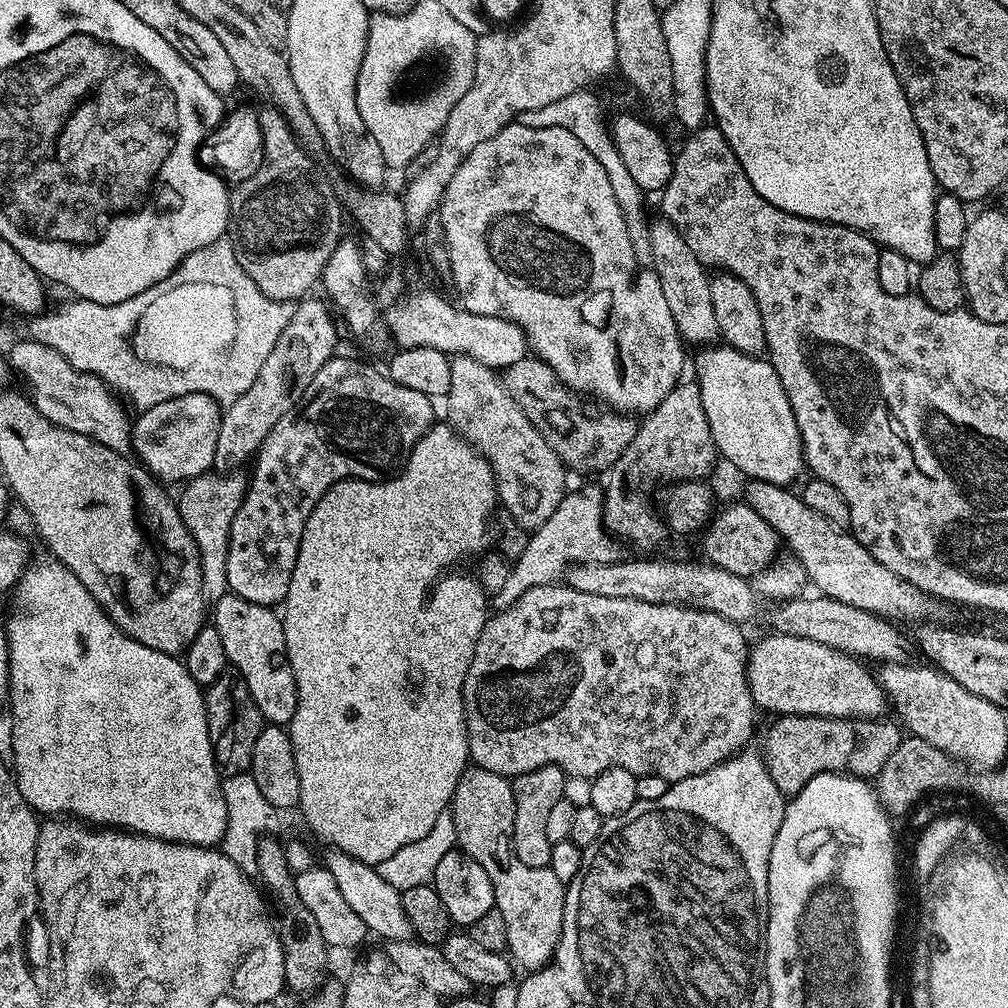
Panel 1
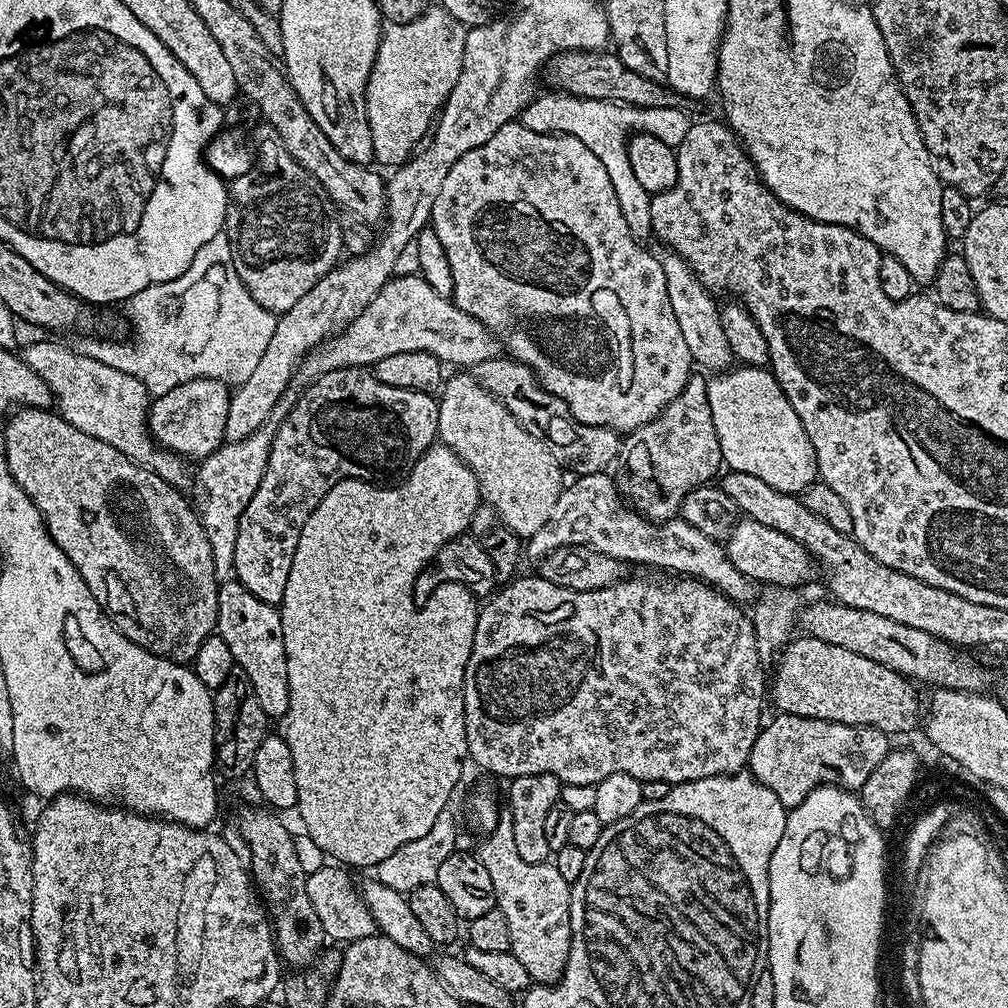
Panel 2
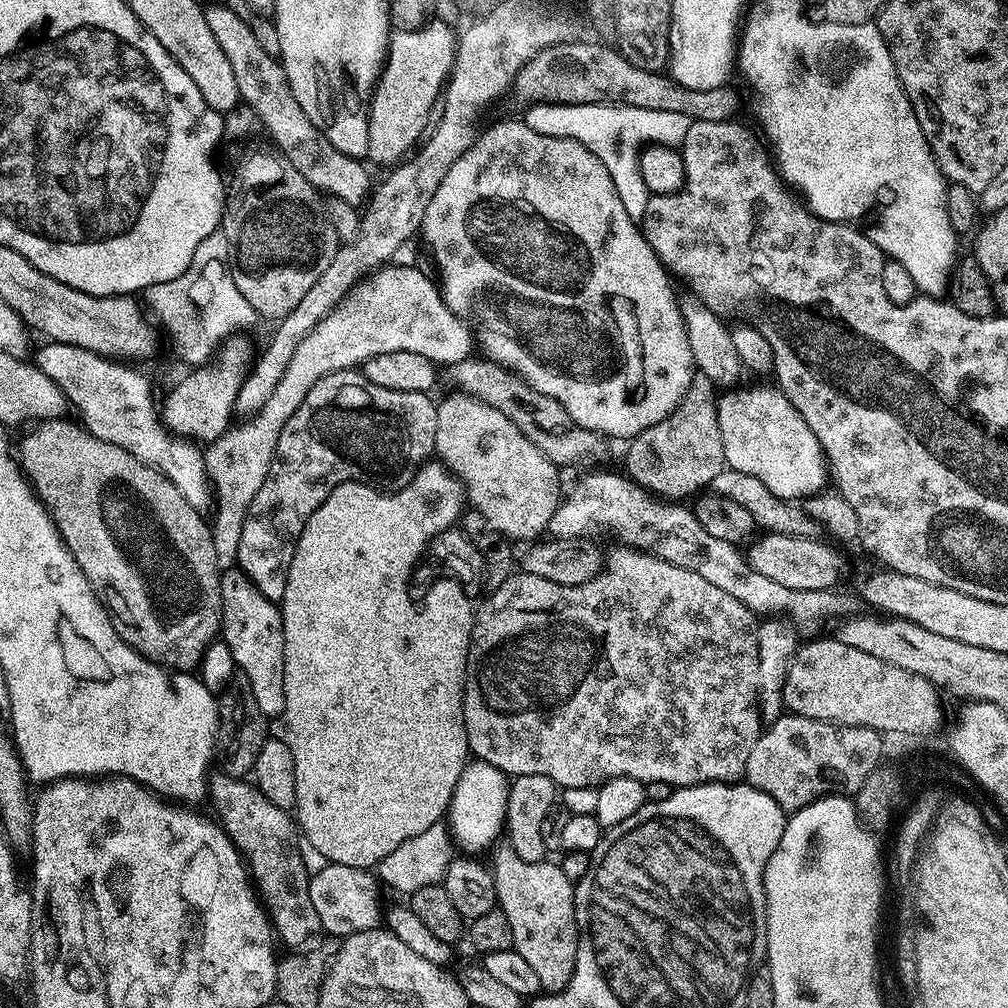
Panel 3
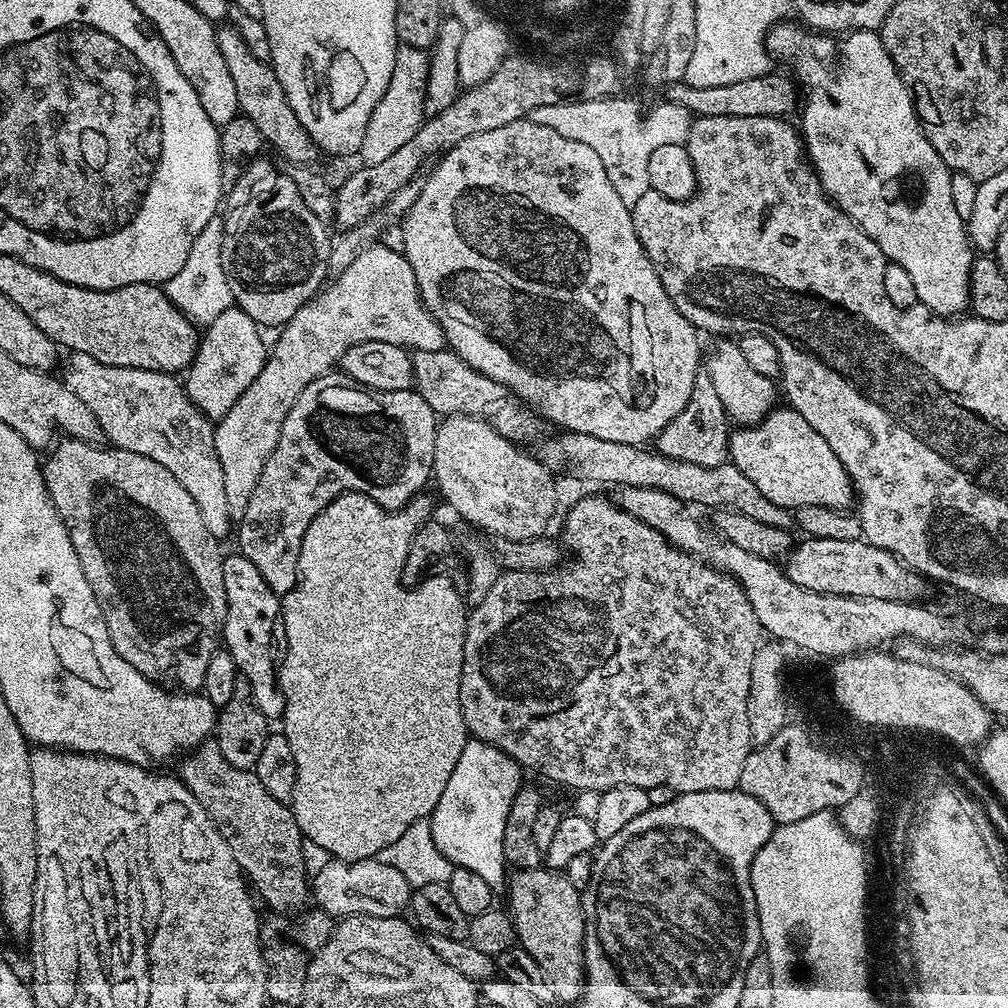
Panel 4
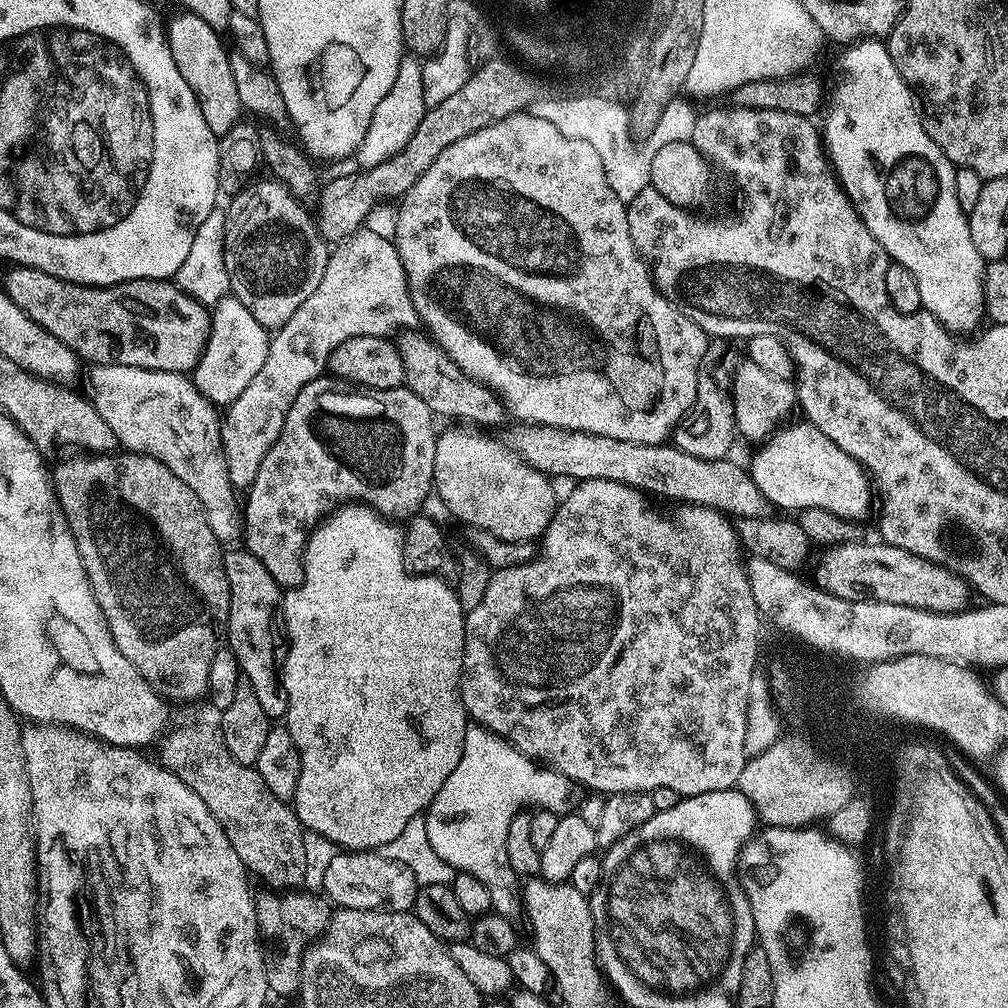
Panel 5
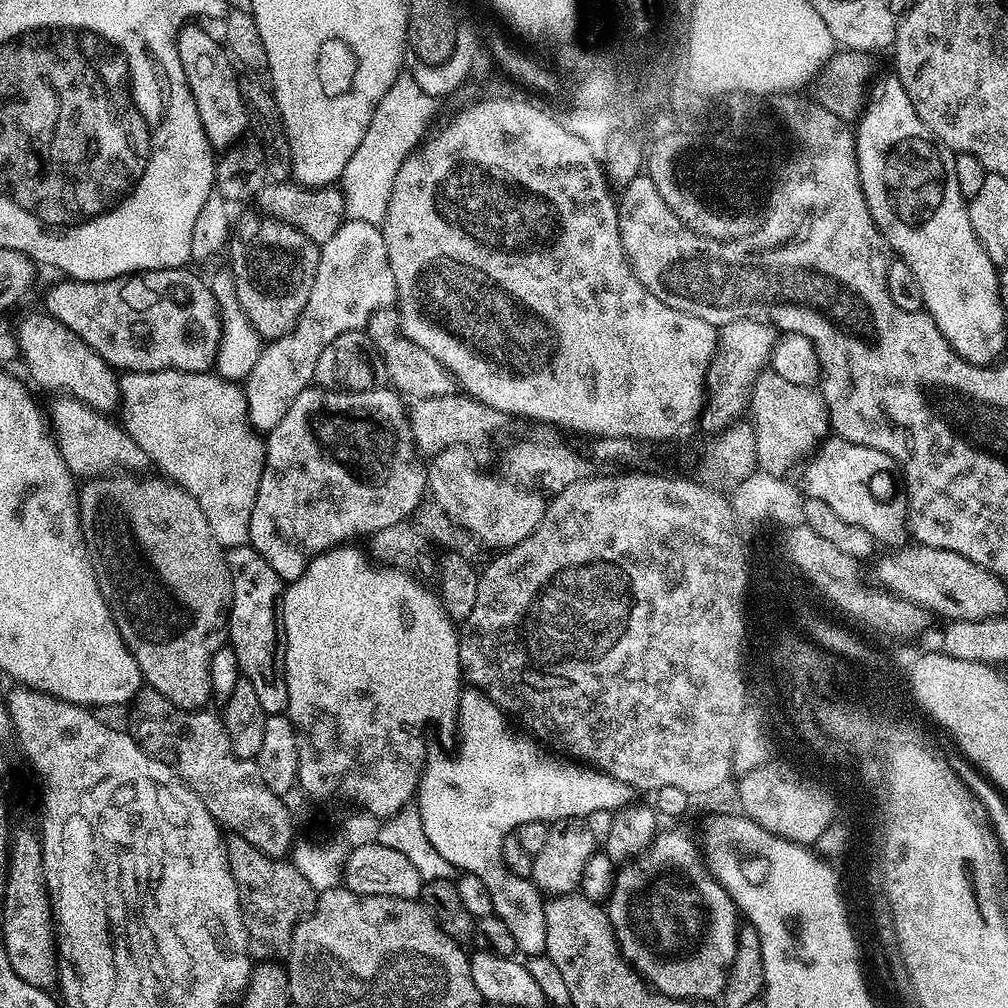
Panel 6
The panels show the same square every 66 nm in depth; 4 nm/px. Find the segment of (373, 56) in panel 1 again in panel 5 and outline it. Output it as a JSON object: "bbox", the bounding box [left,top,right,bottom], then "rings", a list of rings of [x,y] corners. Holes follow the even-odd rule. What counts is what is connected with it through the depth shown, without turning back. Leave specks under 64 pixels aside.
{"bbox":[354,58,426,169],"rings":[[[405,58],[398,66],[398,78],[394,78],[394,86],[390,86],[386,98],[378,102],[374,110],[374,118],[370,118],[370,130],[366,130],[366,138],[362,138],[362,146],[356,151],[354,160],[360,164],[361,169],[374,168],[394,158],[396,154],[414,138],[414,130],[418,130],[418,124],[426,111],[424,95],[422,94],[422,70],[421,61],[416,58]]]}

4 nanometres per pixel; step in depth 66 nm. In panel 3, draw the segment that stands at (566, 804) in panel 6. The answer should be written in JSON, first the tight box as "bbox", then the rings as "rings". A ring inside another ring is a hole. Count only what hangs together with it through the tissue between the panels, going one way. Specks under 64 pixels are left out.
{"bbox":[446,760,509,854],"rings":[[[476,760],[464,765],[462,774],[458,778],[458,786],[452,795],[452,801],[448,804],[448,811],[446,813],[446,827],[450,836],[457,845],[460,844],[465,853],[480,854],[483,848],[491,849],[497,843],[496,839],[501,839],[504,832],[504,815],[506,814],[506,802],[508,801],[508,786],[509,777],[504,775],[501,768],[487,764],[485,760]]]}

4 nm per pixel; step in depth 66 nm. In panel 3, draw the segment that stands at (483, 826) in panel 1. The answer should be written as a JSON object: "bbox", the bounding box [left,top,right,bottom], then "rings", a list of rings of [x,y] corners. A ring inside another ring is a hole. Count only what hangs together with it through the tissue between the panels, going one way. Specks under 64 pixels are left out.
{"bbox":[490,847,580,993],"rings":[[[500,847],[495,849],[496,857],[490,860],[490,867],[496,883],[496,903],[506,914],[514,934],[512,947],[538,973],[538,982],[545,993],[562,992],[574,974],[580,941],[574,881],[566,878],[559,863],[548,864],[547,859],[522,862],[511,848]]]}

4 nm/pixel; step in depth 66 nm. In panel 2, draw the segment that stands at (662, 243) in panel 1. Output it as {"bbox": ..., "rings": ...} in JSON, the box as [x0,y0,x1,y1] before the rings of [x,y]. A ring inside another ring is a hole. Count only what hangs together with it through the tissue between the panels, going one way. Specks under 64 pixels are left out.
{"bbox":[660,254,733,374],"rings":[[[668,254],[660,260],[662,270],[666,274],[666,294],[670,294],[670,306],[674,310],[674,318],[678,318],[678,330],[682,330],[682,338],[686,341],[686,350],[690,350],[693,365],[701,369],[713,368],[719,374],[733,363],[730,342],[726,342],[726,330],[722,330],[720,321],[721,305],[713,293],[709,292],[700,277],[692,271],[692,267],[681,256]]]}

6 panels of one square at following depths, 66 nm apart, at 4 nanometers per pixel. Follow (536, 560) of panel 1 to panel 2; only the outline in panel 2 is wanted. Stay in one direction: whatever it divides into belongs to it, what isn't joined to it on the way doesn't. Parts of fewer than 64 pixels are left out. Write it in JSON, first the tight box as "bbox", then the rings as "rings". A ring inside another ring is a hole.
{"bbox":[527,472,750,602],"rings":[[[608,472],[577,475],[575,479],[561,492],[558,502],[554,502],[554,511],[550,518],[546,518],[546,526],[527,537],[527,555],[529,552],[535,558],[543,558],[556,548],[587,544],[618,562],[630,560],[634,564],[650,564],[654,568],[665,568],[668,574],[695,578],[712,585],[730,600],[744,602],[747,598],[750,581],[738,570],[738,566],[734,566],[734,562],[730,562],[721,541],[711,540],[683,518],[669,518],[654,527],[647,515],[639,512],[639,516],[620,505],[622,493],[617,481]],[[652,527],[656,528],[653,532]]]}

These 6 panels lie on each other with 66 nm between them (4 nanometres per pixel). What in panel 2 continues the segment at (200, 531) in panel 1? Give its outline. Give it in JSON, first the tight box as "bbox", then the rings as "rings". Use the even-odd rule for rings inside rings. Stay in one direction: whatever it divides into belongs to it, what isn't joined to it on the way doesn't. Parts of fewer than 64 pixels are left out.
{"bbox":[198,422,277,578],"rings":[[[269,422],[246,438],[221,443],[215,452],[199,461],[198,488],[200,484],[204,491],[204,501],[198,504],[198,515],[206,530],[206,539],[210,542],[217,577],[228,578],[233,575],[232,563],[234,546],[238,543],[238,522],[242,518],[242,510],[246,510],[250,498],[254,498],[254,490],[258,490],[262,482],[262,474],[266,474],[276,429],[277,425]]]}

